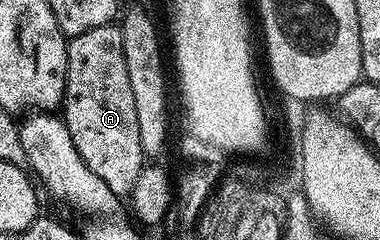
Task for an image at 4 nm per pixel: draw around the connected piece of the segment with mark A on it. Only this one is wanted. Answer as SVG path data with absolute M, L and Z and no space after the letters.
M119 26L90 29L68 39L62 118L70 129L70 137L74 137L74 149L78 149L82 161L110 185L113 193L131 196L140 171L146 166L146 156L139 137L137 110L126 73Z

